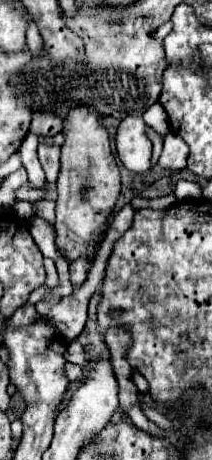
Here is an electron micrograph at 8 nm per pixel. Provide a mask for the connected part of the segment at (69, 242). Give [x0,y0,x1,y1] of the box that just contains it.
[55,104,119,260]

